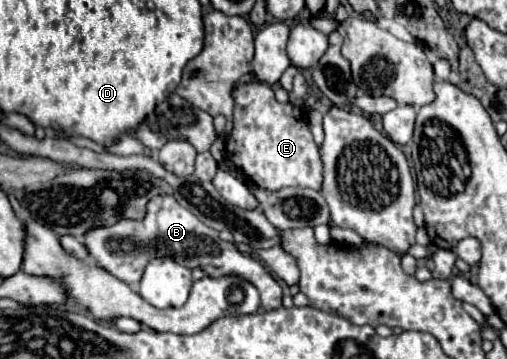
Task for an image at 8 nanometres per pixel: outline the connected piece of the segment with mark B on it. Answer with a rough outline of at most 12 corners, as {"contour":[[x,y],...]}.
{"contour":[[156,195],[144,219],[94,227],[82,243],[98,267],[138,283],[168,257],[208,277],[236,275],[282,307],[260,261]]}

